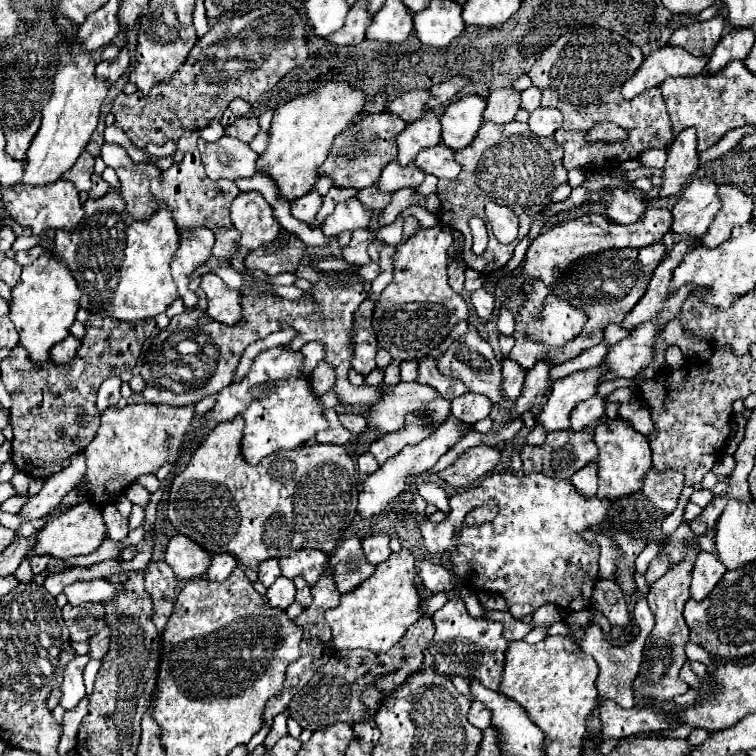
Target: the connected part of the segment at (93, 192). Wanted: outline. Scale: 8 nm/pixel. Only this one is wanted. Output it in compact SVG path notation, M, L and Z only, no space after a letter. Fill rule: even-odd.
M94 175L94 177L92 177L92 183L94 183L92 189L90 189L90 197L92 197L92 199L102 197L102 195L110 189L110 185L108 185L100 175Z

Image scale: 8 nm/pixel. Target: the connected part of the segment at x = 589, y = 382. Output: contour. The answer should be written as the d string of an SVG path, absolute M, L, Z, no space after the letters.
M592 367L556 381L536 423L542 425L546 433L570 429L570 411L596 393L596 385L604 373L600 367Z

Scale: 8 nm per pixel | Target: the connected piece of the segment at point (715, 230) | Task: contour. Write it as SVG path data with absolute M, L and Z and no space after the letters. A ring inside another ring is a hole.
M734 185L718 187L722 209L716 213L716 219L710 223L708 233L700 239L706 247L718 247L730 235L730 231L738 225L746 225L752 219L752 199L744 195Z

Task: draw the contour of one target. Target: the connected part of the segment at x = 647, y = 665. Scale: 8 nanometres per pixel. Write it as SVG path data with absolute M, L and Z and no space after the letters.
M688 547L684 561L674 563L666 575L662 575L652 587L650 593L646 595L650 611L654 613L656 625L652 629L652 633L646 639L644 645L644 657L642 657L642 665L638 671L638 677L632 683L634 689L634 697L636 703L644 705L644 703L660 703L660 701L670 701L676 695L684 695L690 687L680 681L678 671L682 669L686 655L684 655L684 647L688 643L688 625L682 617L682 609L686 605L686 601L690 599L690 571L694 567L696 561L696 553L698 549Z

